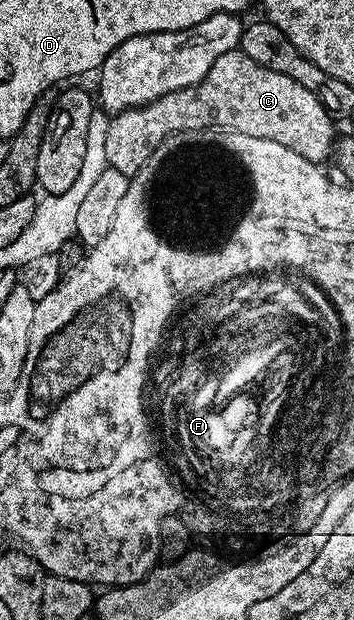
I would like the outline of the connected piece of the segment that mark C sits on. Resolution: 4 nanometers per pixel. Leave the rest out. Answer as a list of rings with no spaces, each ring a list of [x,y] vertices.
[[[239,49],[230,53],[222,53],[214,65],[210,65],[210,73],[197,87],[178,89],[174,93],[166,93],[158,97],[154,102],[144,107],[129,107],[127,111],[119,112],[109,118],[106,129],[106,161],[108,166],[118,169],[118,173],[129,177],[136,175],[138,169],[162,145],[164,139],[171,135],[177,135],[183,131],[211,131],[223,129],[226,131],[237,131],[246,133],[250,137],[266,137],[278,141],[278,145],[286,145],[286,149],[294,149],[302,157],[311,159],[313,163],[323,164],[324,158],[331,156],[334,144],[338,138],[338,132],[332,128],[333,116],[328,110],[294,77],[286,77],[282,73],[274,73],[269,67],[258,65],[250,61]]]

